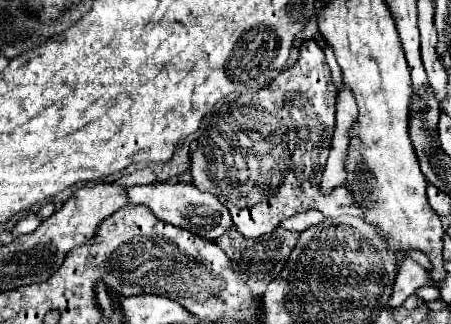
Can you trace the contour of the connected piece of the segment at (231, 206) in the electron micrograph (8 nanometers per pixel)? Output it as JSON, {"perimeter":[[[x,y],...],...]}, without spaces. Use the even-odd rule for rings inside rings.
{"perimeter":[[[307,39],[299,47],[297,63],[283,69],[265,89],[237,95],[227,101],[223,99],[203,119],[203,129],[195,141],[195,149],[191,151],[193,183],[199,191],[213,193],[229,209],[233,226],[245,235],[245,239],[256,240],[260,246],[264,236],[270,235],[273,229],[275,231],[283,219],[309,209],[319,209],[325,217],[337,217],[343,213],[357,217],[365,215],[365,209],[353,199],[347,186],[338,187],[329,197],[321,197],[321,193],[317,193],[333,135],[335,97],[337,91],[325,53],[313,39]]]}

